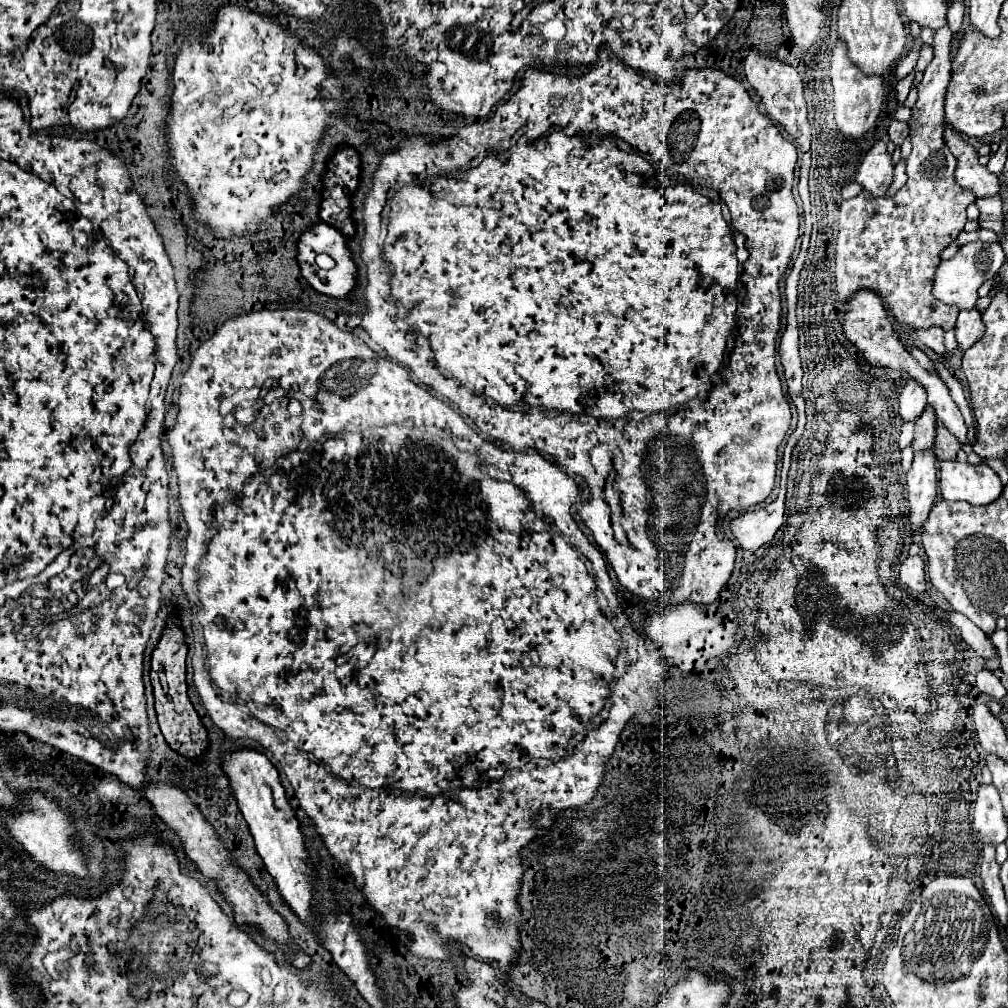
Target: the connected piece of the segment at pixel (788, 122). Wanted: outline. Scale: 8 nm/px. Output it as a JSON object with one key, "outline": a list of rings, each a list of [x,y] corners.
{"outline":[[[751,52],[745,58],[745,76],[747,76],[749,84],[761,96],[769,118],[779,122],[793,138],[805,138],[805,134],[811,134],[811,128],[807,122],[807,104],[803,98],[803,84],[801,84],[799,72],[793,66],[789,66],[783,60]]]}

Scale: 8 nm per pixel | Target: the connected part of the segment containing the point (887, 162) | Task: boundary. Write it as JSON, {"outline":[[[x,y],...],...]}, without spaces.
{"outline":[[[877,140],[863,158],[855,180],[863,186],[863,190],[869,190],[873,196],[883,196],[893,182],[893,170],[893,154],[889,154],[883,140]]]}

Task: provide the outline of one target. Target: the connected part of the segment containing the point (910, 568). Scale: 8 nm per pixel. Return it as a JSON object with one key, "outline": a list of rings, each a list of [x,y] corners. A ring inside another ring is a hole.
{"outline":[[[909,556],[903,564],[901,564],[901,582],[905,586],[909,586],[915,592],[926,591],[926,573],[925,562],[923,556]]]}

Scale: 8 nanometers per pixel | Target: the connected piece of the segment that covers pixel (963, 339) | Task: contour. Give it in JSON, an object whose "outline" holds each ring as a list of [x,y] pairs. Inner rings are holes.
{"outline":[[[961,310],[959,318],[957,318],[957,326],[955,326],[955,336],[957,342],[963,350],[971,348],[985,332],[983,320],[981,320],[981,312],[979,310]]]}

